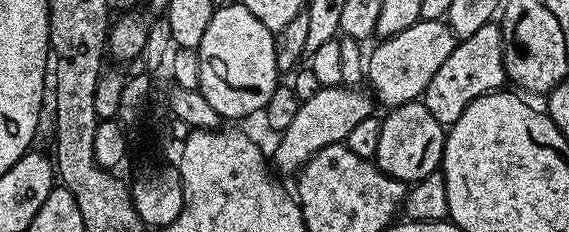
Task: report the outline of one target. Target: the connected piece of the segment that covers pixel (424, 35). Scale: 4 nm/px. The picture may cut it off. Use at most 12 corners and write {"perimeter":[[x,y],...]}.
{"perimeter":[[421,18],[368,55],[368,87],[393,109],[425,96],[454,51]]}

